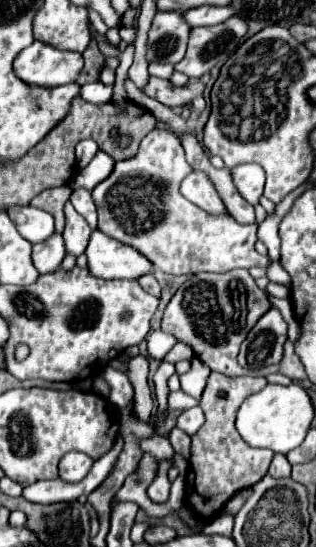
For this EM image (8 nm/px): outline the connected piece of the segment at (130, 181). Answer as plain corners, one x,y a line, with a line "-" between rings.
164,129
150,131
140,141
138,153
130,159
116,161
110,177
96,187
98,229
136,247
154,263
156,269
170,275
268,267
270,259
254,249
258,241
256,225
240,225
230,215
212,217
182,197
178,185
190,171
192,169
186,163
178,137

